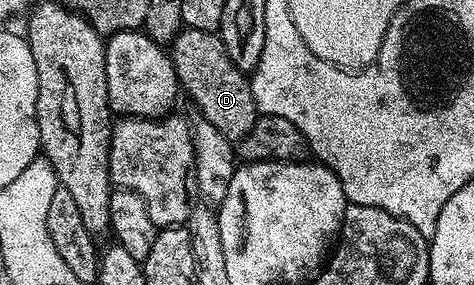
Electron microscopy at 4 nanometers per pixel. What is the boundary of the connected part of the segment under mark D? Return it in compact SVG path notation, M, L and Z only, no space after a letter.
M184 27L171 42L169 52L182 92L191 96L202 120L213 123L213 127L217 127L217 131L221 131L221 135L228 137L232 143L238 143L245 135L249 135L253 123L261 114L253 99L248 74L242 73L233 59L229 59L225 43L218 32Z

